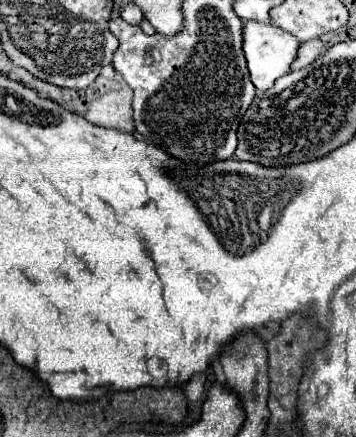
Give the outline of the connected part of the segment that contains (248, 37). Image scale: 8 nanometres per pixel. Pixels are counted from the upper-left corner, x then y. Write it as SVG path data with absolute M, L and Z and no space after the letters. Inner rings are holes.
M244 20L244 42L242 42L242 50L246 56L246 64L252 76L252 84L256 86L258 92L264 92L268 88L272 88L272 84L290 72L290 64L296 58L296 50L298 50L298 40L288 34L286 30L280 30L280 26L274 24L264 24L264 22L248 22Z

